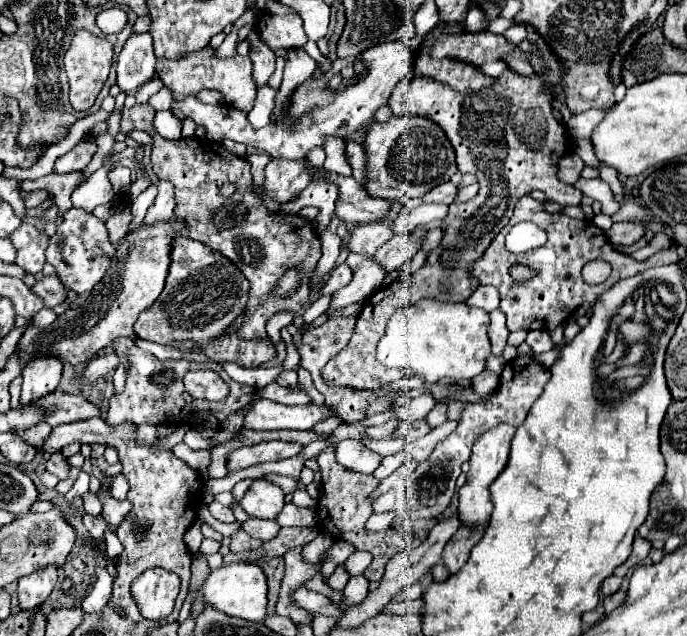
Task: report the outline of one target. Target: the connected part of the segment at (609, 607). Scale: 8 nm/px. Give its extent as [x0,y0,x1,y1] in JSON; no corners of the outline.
[603,572,631,615]

